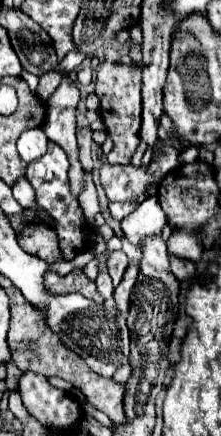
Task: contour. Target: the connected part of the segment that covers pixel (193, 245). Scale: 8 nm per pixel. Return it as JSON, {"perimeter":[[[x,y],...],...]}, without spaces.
{"perimeter":[[[173,230],[171,238],[167,240],[167,248],[171,254],[175,254],[179,258],[193,260],[193,262],[197,262],[203,252],[201,238],[193,232],[185,232],[185,230]]]}

